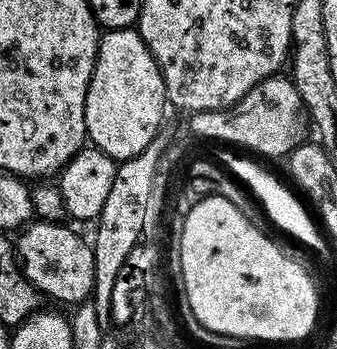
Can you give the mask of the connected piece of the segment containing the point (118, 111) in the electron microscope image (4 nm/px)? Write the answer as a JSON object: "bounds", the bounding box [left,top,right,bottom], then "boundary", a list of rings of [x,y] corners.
{"bounds":[86,29,168,160],"boundary":[[[139,29],[109,30],[100,39],[98,56],[94,64],[94,72],[90,80],[90,88],[86,92],[86,128],[88,142],[113,160],[123,160],[130,156],[138,156],[151,142],[157,141],[160,125],[164,122],[164,106],[168,102],[166,88],[162,80],[162,72],[146,44],[142,40]]]}

